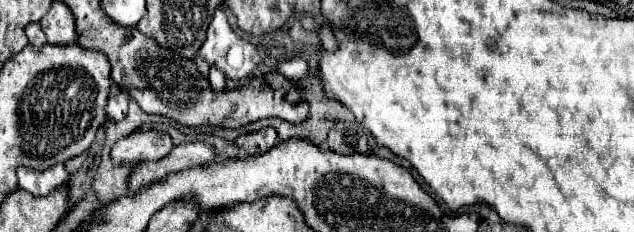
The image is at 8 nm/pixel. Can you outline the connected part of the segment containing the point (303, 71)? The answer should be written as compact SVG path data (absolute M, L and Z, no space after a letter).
M296 55L292 59L282 59L278 65L276 65L276 71L286 75L288 79L292 81L298 81L298 79L304 79L308 75L308 67L306 67L306 61L304 57Z

